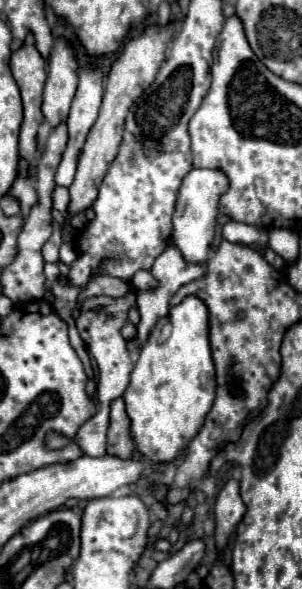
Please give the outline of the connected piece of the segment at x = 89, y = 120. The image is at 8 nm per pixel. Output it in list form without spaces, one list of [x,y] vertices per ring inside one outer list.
[[[90,67],[80,71],[78,91],[72,101],[72,109],[68,115],[68,143],[62,153],[60,165],[56,169],[56,185],[68,187],[76,173],[78,155],[84,147],[84,141],[98,117],[98,109],[102,103],[102,73]]]

